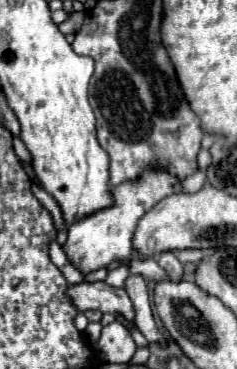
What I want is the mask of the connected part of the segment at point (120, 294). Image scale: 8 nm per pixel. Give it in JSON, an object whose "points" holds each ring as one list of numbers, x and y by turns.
{"points":[[79,283,71,285,67,295,79,311,99,309,101,313,121,315,129,323,135,323,135,309,125,289,109,287,107,283]]}

